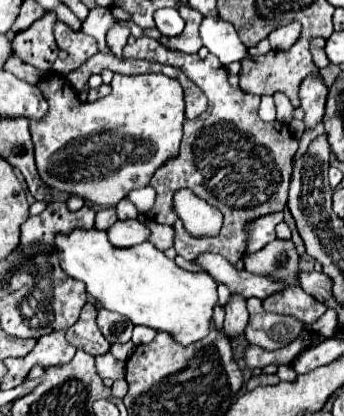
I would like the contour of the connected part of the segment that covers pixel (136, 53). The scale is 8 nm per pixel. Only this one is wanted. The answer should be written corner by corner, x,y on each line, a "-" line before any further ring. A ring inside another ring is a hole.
138,37
134,45
124,47
124,57
182,67
186,77
194,81
208,97
208,109
196,119
186,119
178,157
168,159
154,173
150,185
156,189
156,205
148,213
148,217
156,223
168,223
176,229
174,249
186,261
192,261
198,253
218,253
228,263
236,265
236,261
242,259
242,249
246,247
242,225
250,217
284,209
292,175
292,157
298,149
298,141
290,135
284,123
276,119
264,123
258,117
260,97
246,95
234,89
228,83
228,73
216,55
208,55
202,59
198,53
172,51
156,39
-
180,189
192,189
200,199
222,211
224,223
220,235
192,237
184,229
184,223
180,221
172,205
172,197

